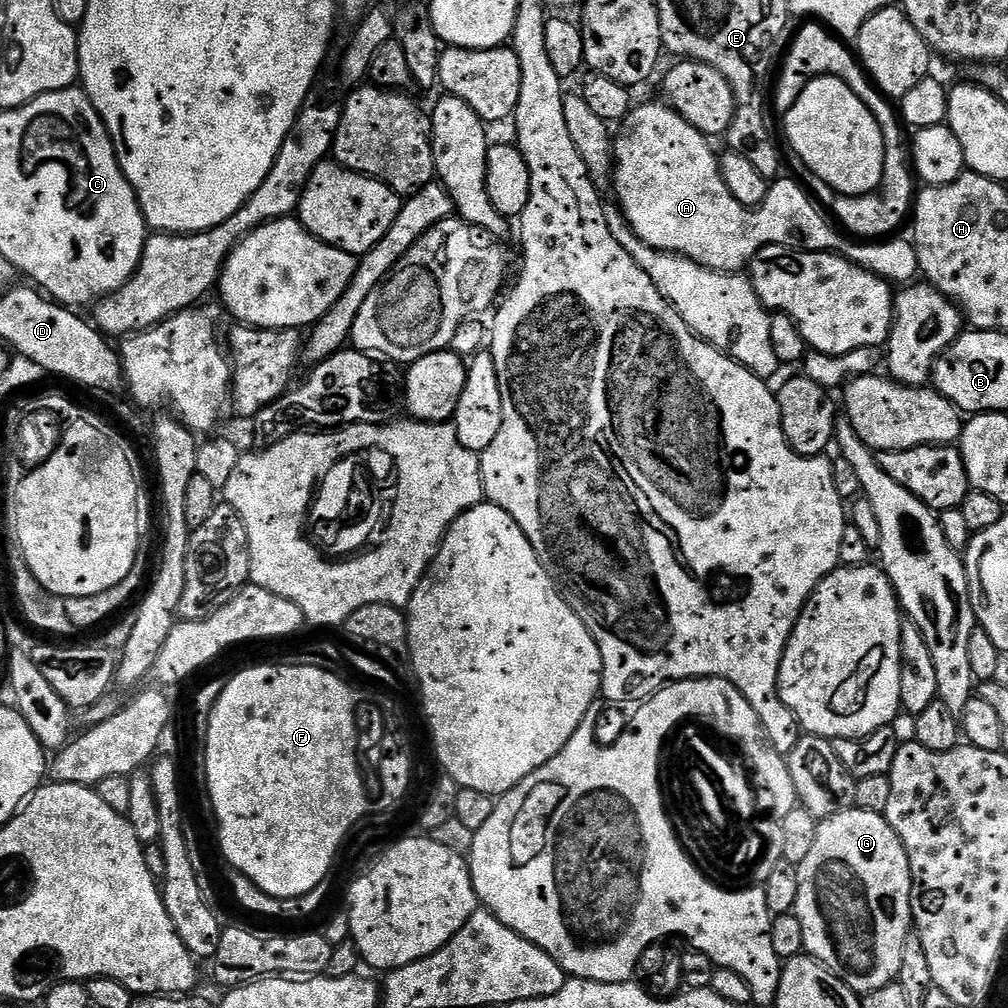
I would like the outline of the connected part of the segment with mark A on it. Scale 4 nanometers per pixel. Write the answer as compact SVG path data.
M637 103L619 125L618 135L614 140L614 171L610 177L614 188L616 184L615 203L624 213L634 235L646 242L646 246L655 248L658 252L683 254L687 260L701 264L703 268L712 268L715 272L740 274L751 265L758 250L771 244L781 244L783 248L798 248L805 252L842 253L860 268L865 268L896 286L904 286L917 279L920 263L915 247L907 239L852 242L856 244L848 244L844 248L845 237L829 223L816 203L802 194L793 180L777 179L769 187L764 201L755 208L747 208L745 204L738 202L738 198L730 194L726 182L722 182L718 152L708 145L711 144L709 137L694 130L694 126L690 126L690 122L686 122L686 118L679 116L667 103L659 103Z

